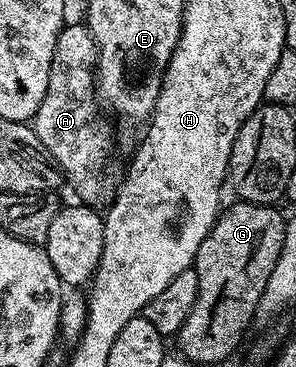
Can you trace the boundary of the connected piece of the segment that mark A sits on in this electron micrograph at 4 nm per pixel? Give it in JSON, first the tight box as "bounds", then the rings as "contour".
{"bounds":[31,24,118,208],"contour":[[[66,24],[59,32],[59,40],[55,44],[55,56],[51,60],[51,76],[47,80],[47,96],[43,96],[43,104],[39,104],[39,112],[31,120],[33,131],[39,136],[43,148],[51,152],[57,161],[64,181],[73,185],[80,201],[94,208],[108,207],[117,195],[118,175],[113,175],[109,167],[109,157],[113,154],[113,130],[105,118],[97,115],[99,102],[95,97],[95,71],[97,68],[97,45],[91,36],[88,26],[84,24]]]}

